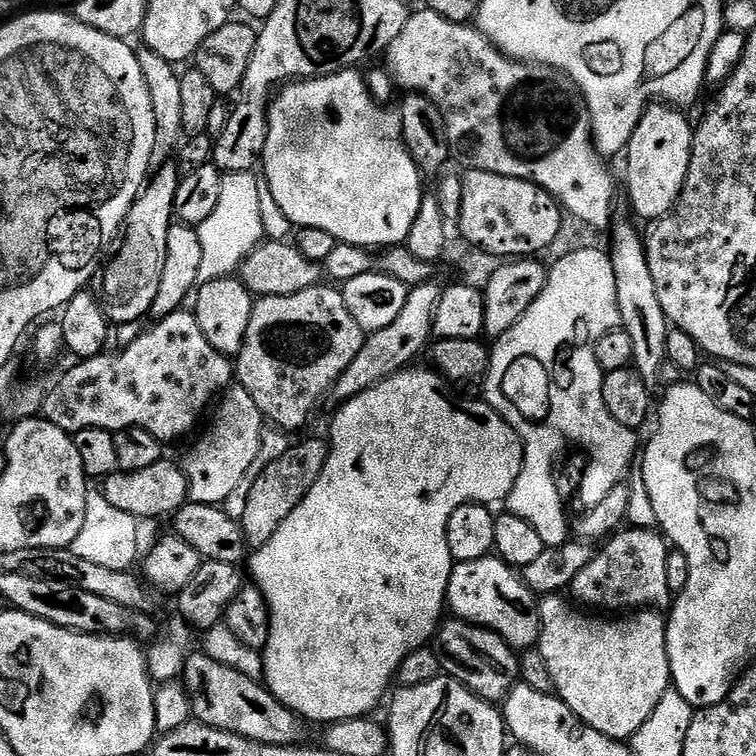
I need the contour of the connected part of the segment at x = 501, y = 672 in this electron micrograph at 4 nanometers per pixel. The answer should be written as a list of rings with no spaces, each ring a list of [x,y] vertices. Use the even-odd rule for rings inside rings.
[[[445,619],[434,637],[434,647],[441,669],[458,683],[467,686],[475,696],[489,702],[503,702],[520,680],[517,653],[489,628],[479,628],[465,620]]]

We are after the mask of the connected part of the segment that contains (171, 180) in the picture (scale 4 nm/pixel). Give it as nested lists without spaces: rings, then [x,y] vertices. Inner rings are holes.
[[[175,167],[159,169],[147,181],[124,219],[122,235],[118,240],[120,253],[103,265],[99,277],[100,308],[113,325],[132,324],[144,315],[147,317],[154,306],[154,298],[158,298],[158,285],[162,283],[162,269],[166,266],[166,234],[174,223],[174,194],[178,194],[181,179],[181,173]]]

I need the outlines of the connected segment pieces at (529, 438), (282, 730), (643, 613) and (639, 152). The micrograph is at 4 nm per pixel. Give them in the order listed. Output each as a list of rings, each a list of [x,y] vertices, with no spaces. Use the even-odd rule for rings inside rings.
[[[607,251],[604,252],[568,252],[556,265],[548,268],[548,284],[542,290],[542,294],[530,306],[530,310],[526,310],[526,314],[522,314],[519,322],[506,333],[505,336],[499,337],[497,348],[493,347],[490,352],[490,367],[488,370],[488,379],[484,382],[483,395],[486,397],[487,404],[499,414],[501,418],[514,429],[520,439],[524,442],[524,465],[518,474],[518,482],[514,482],[514,490],[510,490],[510,494],[506,497],[508,504],[507,511],[513,516],[522,518],[526,522],[530,522],[530,526],[534,526],[534,530],[538,530],[539,536],[542,538],[545,548],[557,548],[568,543],[570,539],[570,520],[568,524],[568,516],[564,513],[564,504],[566,508],[566,500],[560,497],[560,488],[556,485],[556,476],[552,473],[552,463],[558,460],[562,445],[566,441],[579,442],[588,447],[588,452],[592,452],[593,460],[600,463],[600,467],[608,476],[613,476],[620,482],[625,479],[624,475],[628,472],[628,467],[632,464],[632,459],[637,459],[638,444],[636,448],[637,433],[631,428],[622,426],[622,422],[614,422],[614,414],[610,414],[610,410],[606,410],[606,402],[602,398],[602,382],[604,381],[604,371],[598,366],[598,358],[596,357],[596,343],[598,338],[602,338],[602,334],[612,332],[620,327],[620,311],[618,310],[618,290],[614,286],[614,266],[612,265],[612,257]]]
[[[197,650],[189,656],[184,666],[182,687],[191,715],[193,712],[196,715],[193,717],[199,723],[230,734],[238,734],[259,744],[291,748],[305,743],[306,724],[300,715],[287,708],[260,680],[246,678],[246,674],[238,674],[238,670],[230,670],[230,666],[214,662],[207,651]]]
[[[553,594],[543,597],[543,599],[539,601],[540,643],[538,645],[538,651],[542,654],[542,658],[546,658],[546,667],[550,670],[550,678],[554,678],[554,686],[556,687],[555,695],[564,700],[566,706],[570,706],[570,710],[574,710],[574,714],[583,724],[588,724],[594,730],[606,734],[611,740],[621,742],[631,741],[632,735],[642,726],[642,722],[646,722],[650,718],[650,714],[654,714],[654,706],[658,706],[658,702],[662,702],[662,694],[666,694],[672,684],[670,658],[668,657],[668,647],[666,646],[668,629],[666,627],[665,617],[656,610],[636,610],[631,614],[621,615],[619,618],[608,618],[612,620],[599,620],[599,618],[596,617],[599,615],[589,614],[587,611],[577,607],[571,599],[565,598],[565,600],[563,600],[564,598],[563,595]]]
[[[653,102],[645,108],[626,149],[628,200],[644,222],[661,220],[675,208],[684,189],[692,153],[693,121],[683,116],[679,107]]]

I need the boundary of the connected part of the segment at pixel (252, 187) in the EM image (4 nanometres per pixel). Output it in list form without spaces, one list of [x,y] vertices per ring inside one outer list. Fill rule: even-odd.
[[[255,171],[222,175],[222,195],[218,206],[206,222],[198,225],[202,238],[202,266],[198,266],[198,285],[232,276],[244,259],[265,239],[262,210],[258,207],[260,180]]]

